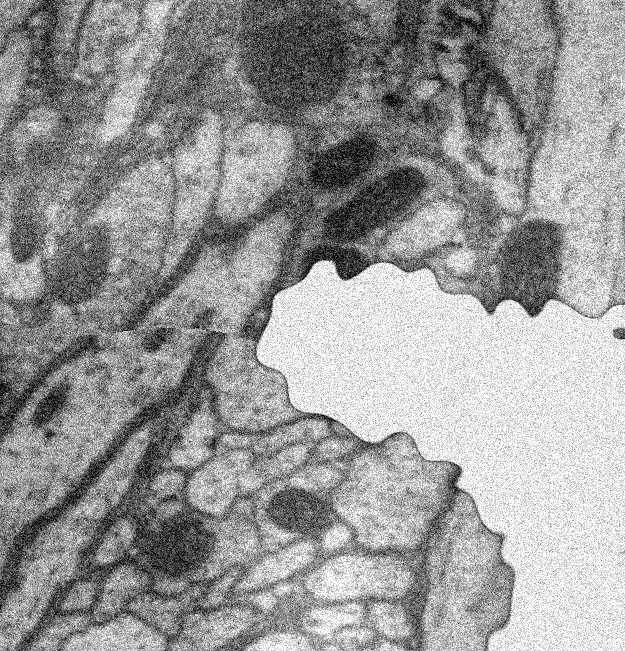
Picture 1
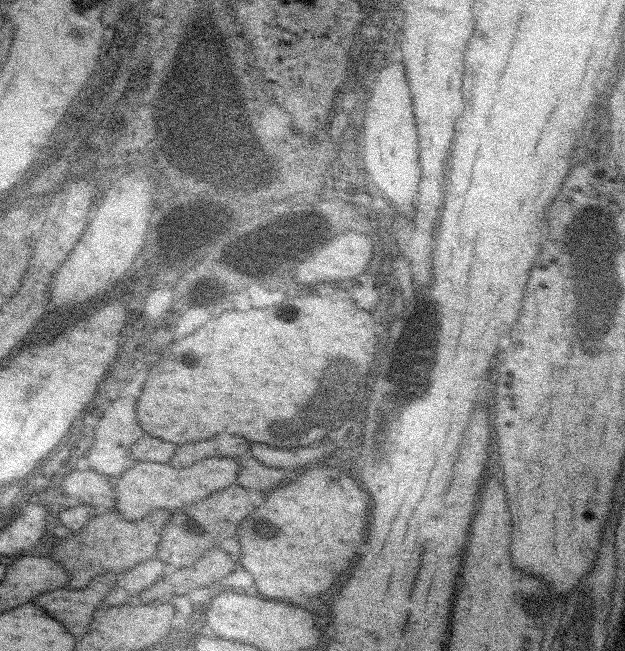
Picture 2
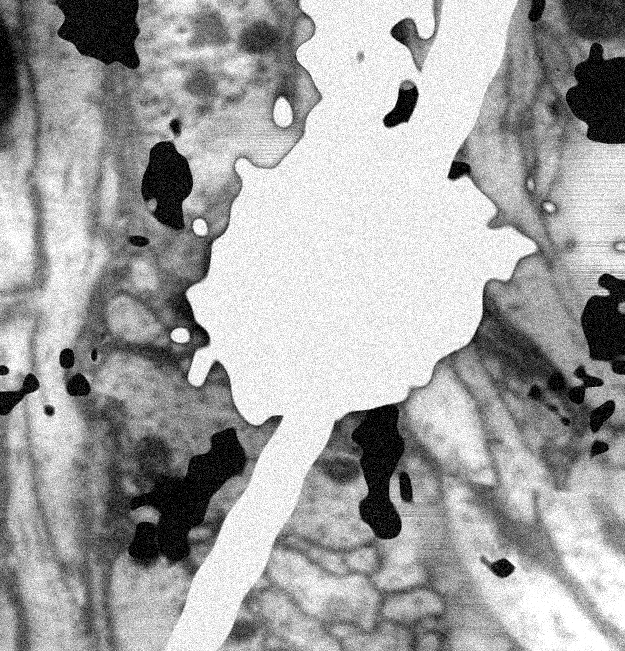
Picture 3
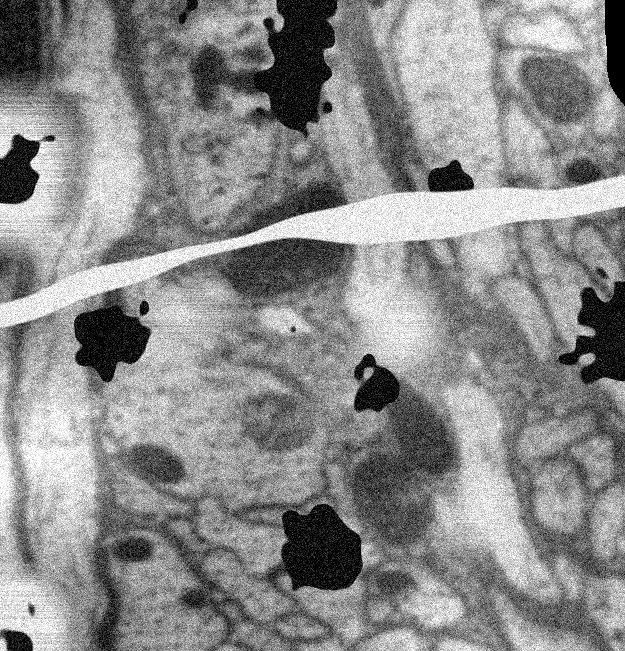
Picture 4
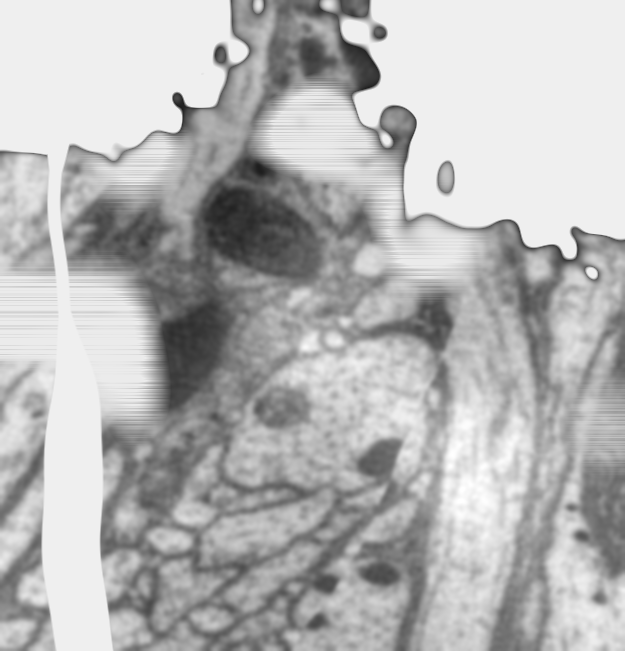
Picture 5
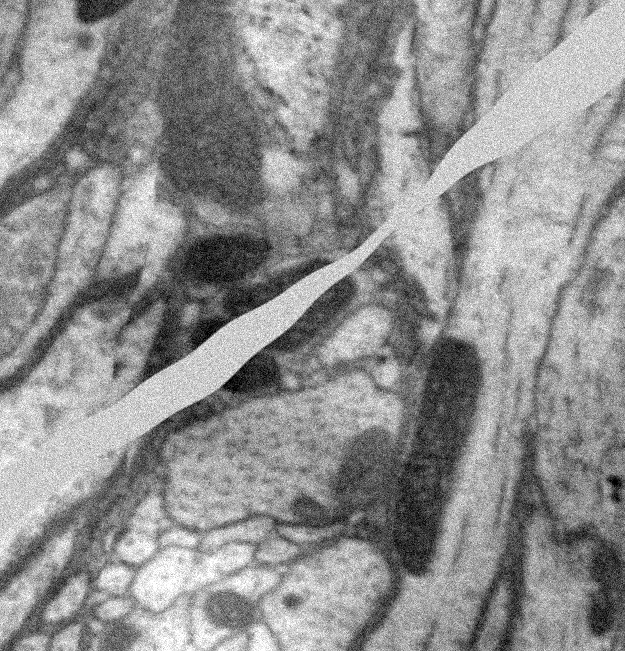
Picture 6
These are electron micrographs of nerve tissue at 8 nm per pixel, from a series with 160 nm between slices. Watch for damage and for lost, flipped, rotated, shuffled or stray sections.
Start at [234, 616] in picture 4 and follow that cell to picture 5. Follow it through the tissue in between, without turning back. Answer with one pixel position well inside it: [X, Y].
[252, 629]

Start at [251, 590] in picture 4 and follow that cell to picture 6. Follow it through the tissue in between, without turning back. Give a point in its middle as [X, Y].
[220, 611]

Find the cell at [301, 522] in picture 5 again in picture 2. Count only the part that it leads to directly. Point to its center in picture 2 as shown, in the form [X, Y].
[145, 485]

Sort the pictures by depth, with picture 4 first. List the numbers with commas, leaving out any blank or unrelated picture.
4, 5, 3, 2, 6, 1

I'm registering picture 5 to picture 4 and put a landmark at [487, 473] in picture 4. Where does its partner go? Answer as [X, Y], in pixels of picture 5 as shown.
[14, 456]

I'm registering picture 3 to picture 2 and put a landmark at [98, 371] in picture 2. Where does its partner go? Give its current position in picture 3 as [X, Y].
[441, 493]

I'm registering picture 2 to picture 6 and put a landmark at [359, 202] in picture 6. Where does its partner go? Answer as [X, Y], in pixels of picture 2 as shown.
[346, 145]

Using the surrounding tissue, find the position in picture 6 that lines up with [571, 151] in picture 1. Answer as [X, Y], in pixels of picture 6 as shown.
[494, 271]

